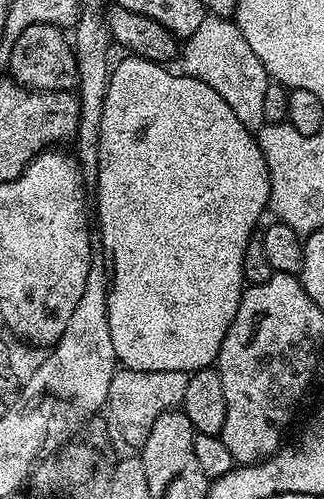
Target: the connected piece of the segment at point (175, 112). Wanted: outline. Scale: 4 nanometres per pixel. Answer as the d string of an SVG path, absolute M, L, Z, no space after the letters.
M127 54L126 59L122 59L117 64L113 64L110 72L110 81L106 84L106 96L104 97L104 105L102 106L102 116L100 117L100 133L98 134L98 181L96 190L98 190L98 219L96 215L96 231L102 234L102 251L106 254L106 259L110 262L110 275L108 274L108 290L106 292L106 306L108 308L108 329L112 337L112 349L114 350L114 358L123 368L131 371L185 371L193 373L195 371L204 371L213 368L218 362L218 354L220 353L220 345L224 341L224 337L228 333L228 329L232 325L232 321L236 317L236 309L242 300L244 284L238 279L238 271L244 265L244 249L248 245L248 241L255 234L254 226L258 223L258 218L262 215L262 210L267 210L270 201L270 179L268 165L265 163L264 153L258 148L258 140L252 134L252 131L241 123L240 118L236 117L236 113L232 111L230 105L224 98L220 97L220 93L210 88L202 80L194 79L185 73L173 75L170 69L163 64L153 63L147 59L142 59L138 55Z

